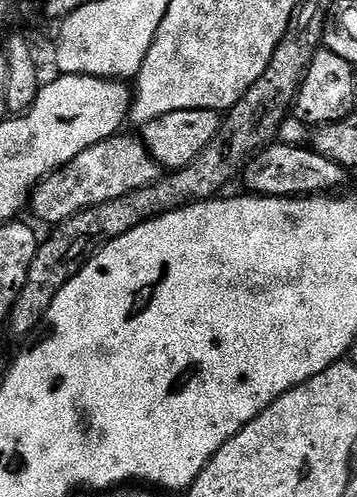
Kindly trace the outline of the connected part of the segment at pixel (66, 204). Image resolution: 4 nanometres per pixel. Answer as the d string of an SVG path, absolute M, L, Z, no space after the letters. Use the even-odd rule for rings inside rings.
M125 133L114 134L112 139L83 149L72 161L58 167L33 189L31 211L48 225L56 225L65 219L86 211L106 201L115 201L135 189L143 189L157 182L163 174L163 168L151 157L138 138L128 139Z

